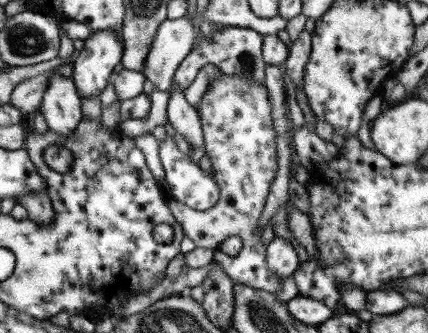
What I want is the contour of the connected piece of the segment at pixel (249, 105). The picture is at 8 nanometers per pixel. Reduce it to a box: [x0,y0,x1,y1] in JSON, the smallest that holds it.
[170,73,282,292]

